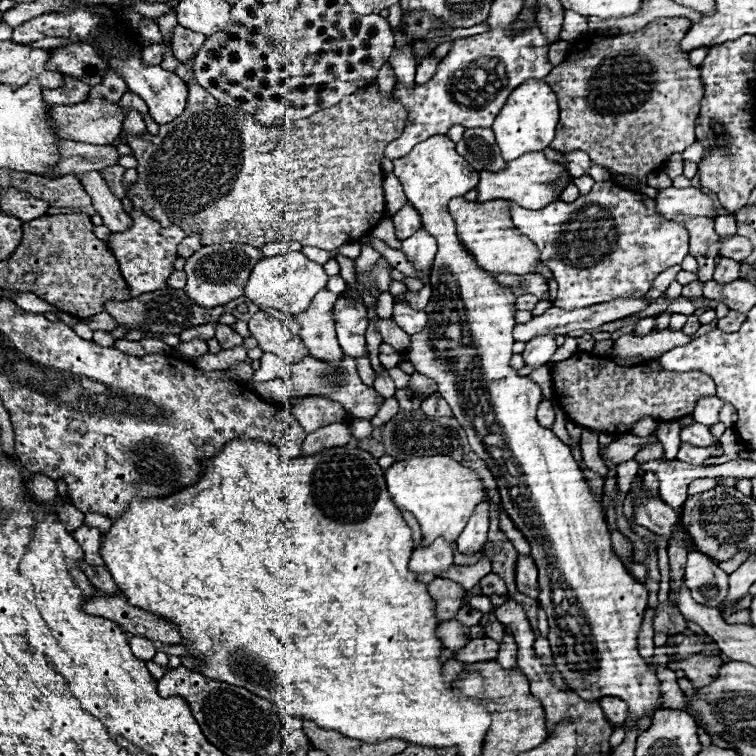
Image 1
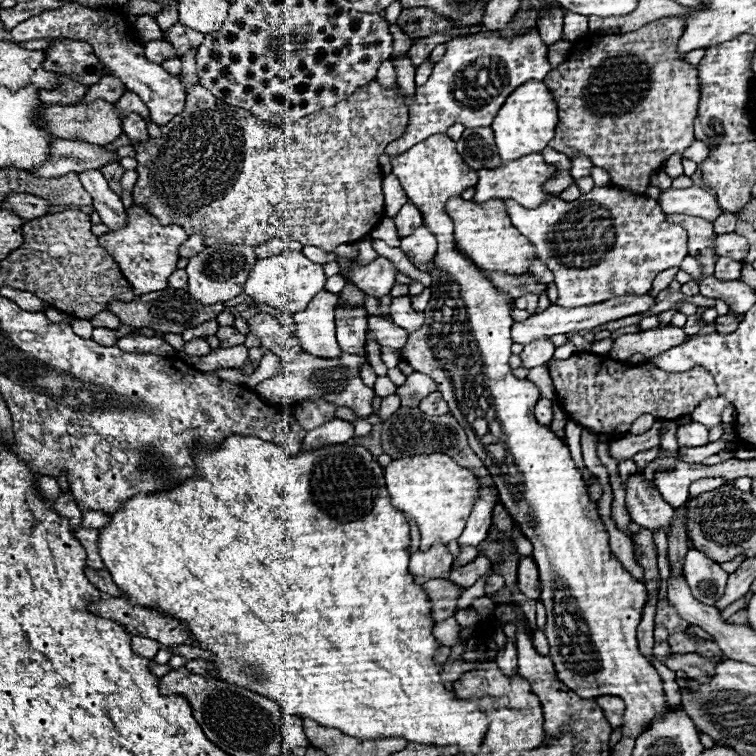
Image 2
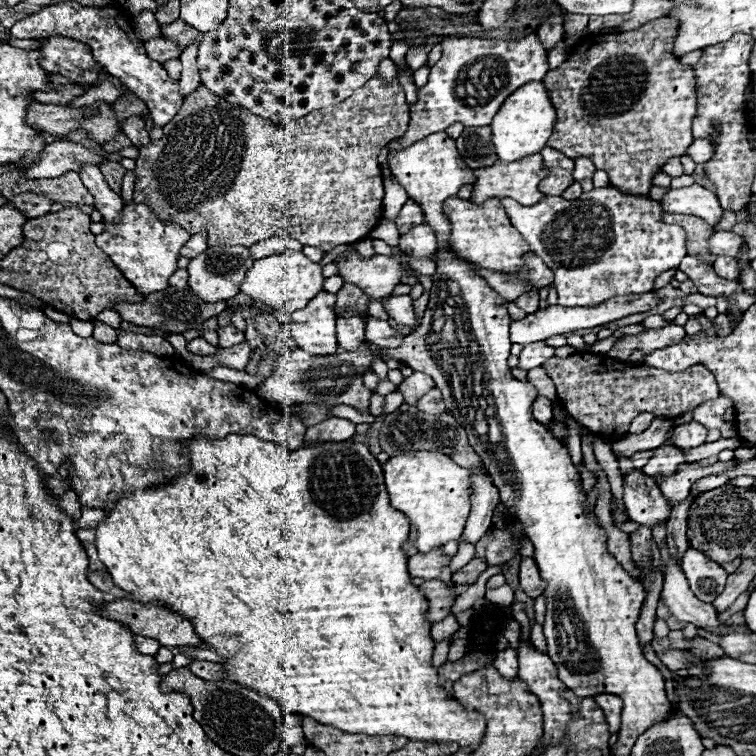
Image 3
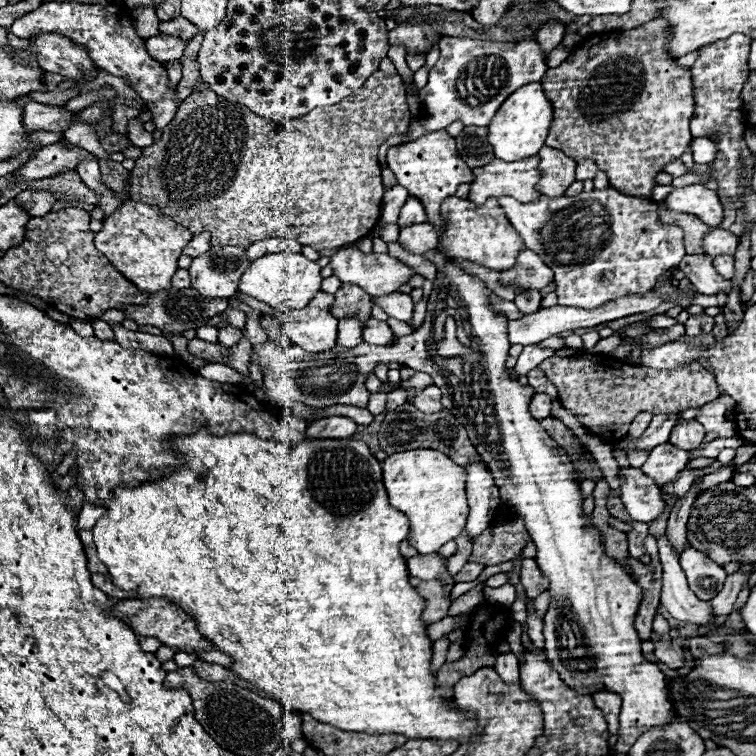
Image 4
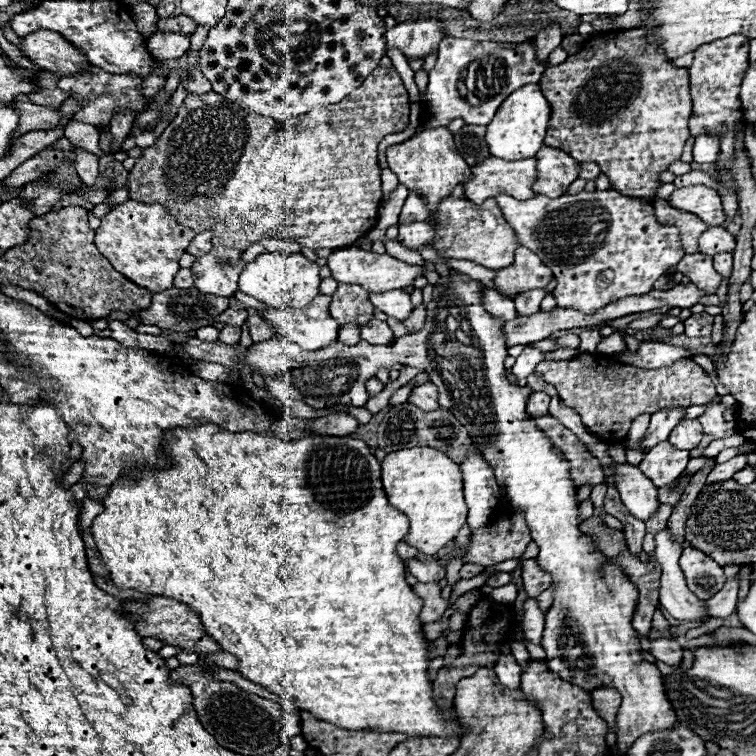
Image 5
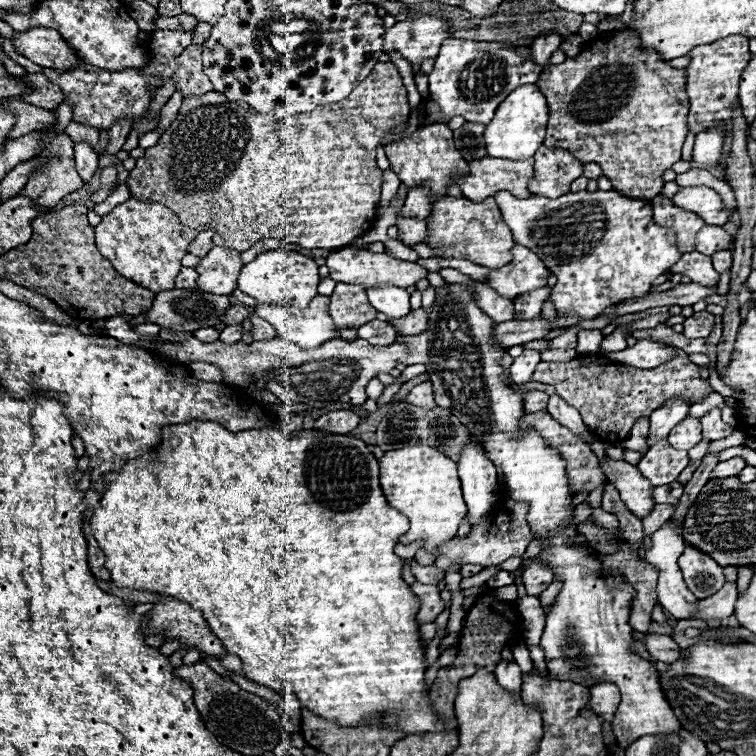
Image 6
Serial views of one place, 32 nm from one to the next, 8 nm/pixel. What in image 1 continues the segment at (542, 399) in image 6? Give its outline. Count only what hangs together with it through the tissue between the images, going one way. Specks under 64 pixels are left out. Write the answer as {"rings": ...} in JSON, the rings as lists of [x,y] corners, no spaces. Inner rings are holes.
{"rings":[[[544,398],[544,400],[538,404],[536,418],[538,418],[540,426],[544,426],[544,428],[552,428],[552,422],[554,422],[554,410],[552,410],[552,402],[550,402],[550,400]]]}

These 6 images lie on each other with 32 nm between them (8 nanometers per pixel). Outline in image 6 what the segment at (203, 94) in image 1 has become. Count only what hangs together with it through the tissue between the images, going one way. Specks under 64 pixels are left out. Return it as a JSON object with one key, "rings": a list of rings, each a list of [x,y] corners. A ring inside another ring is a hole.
{"rings":[[[378,62],[348,98],[316,106],[312,112],[286,120],[260,114],[240,100],[228,100],[220,92],[188,96],[178,110],[178,118],[160,136],[158,144],[136,160],[136,168],[128,176],[128,188],[132,198],[156,200],[168,206],[184,226],[196,228],[198,232],[216,230],[216,246],[246,252],[258,240],[278,238],[308,250],[342,248],[376,222],[374,216],[384,174],[376,166],[376,146],[382,132],[406,122],[408,114],[408,94],[392,62]]]}

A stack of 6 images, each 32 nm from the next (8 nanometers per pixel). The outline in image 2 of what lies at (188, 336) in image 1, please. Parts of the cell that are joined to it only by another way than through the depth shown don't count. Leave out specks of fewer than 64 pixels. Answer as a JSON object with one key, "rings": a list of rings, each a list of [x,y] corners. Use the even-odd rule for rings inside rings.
{"rings":[[[210,320],[208,322],[205,322],[204,324],[201,324],[200,326],[196,328],[190,328],[188,330],[185,330],[182,333],[182,337],[184,341],[190,341],[194,338],[204,338],[206,339],[207,336],[213,335],[216,333],[218,329],[218,323],[216,320]]]}

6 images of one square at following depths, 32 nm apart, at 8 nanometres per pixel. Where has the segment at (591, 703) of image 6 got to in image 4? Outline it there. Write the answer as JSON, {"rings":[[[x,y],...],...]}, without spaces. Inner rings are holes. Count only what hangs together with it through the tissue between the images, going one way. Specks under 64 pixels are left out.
{"rings":[[[608,690],[594,692],[592,698],[594,698],[596,708],[602,710],[602,716],[608,722],[610,734],[616,734],[616,730],[618,730],[618,712],[620,712],[620,706],[622,706],[622,698],[614,692],[608,692]]]}

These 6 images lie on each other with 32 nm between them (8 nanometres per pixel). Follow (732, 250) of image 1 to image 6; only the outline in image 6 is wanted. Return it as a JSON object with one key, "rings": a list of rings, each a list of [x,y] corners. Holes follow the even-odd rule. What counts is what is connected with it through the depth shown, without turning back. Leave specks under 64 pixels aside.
{"rings":[[[704,226],[696,234],[696,250],[708,256],[718,250],[730,250],[730,234],[720,226]]]}

